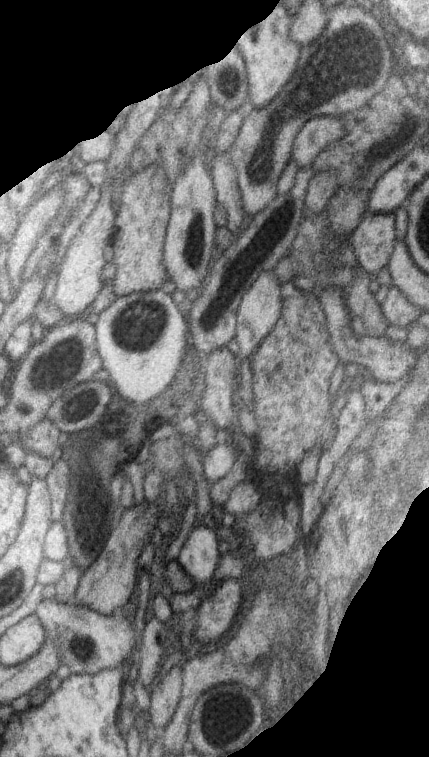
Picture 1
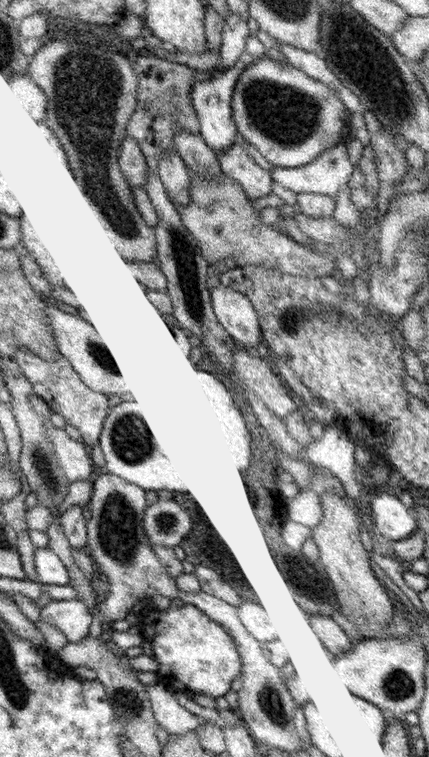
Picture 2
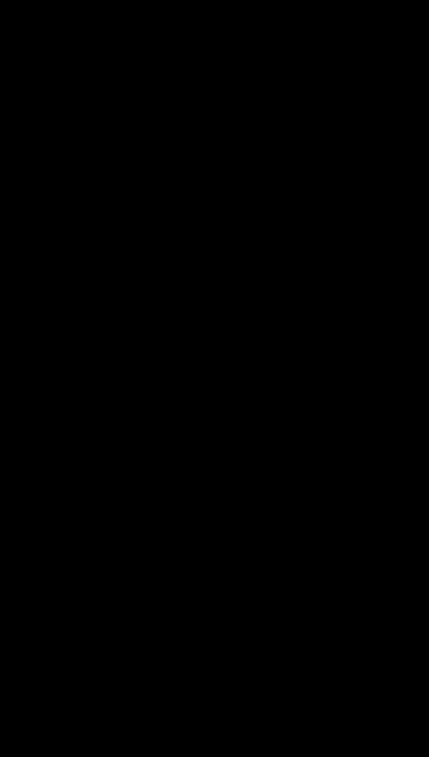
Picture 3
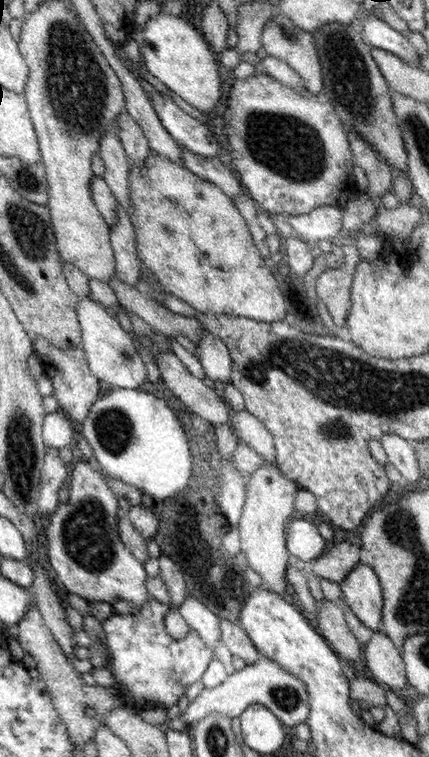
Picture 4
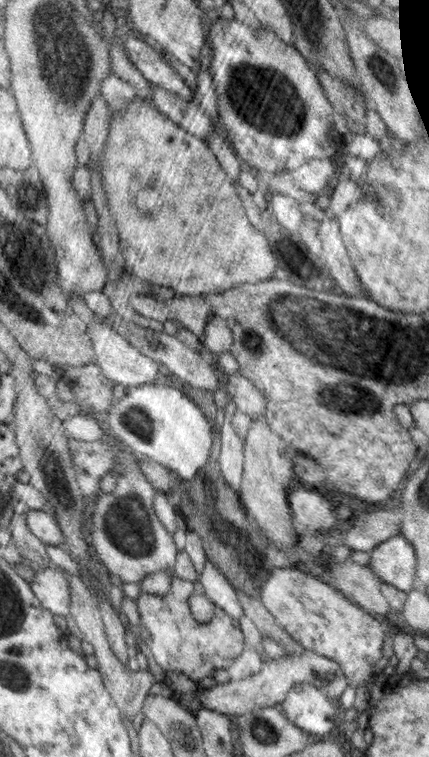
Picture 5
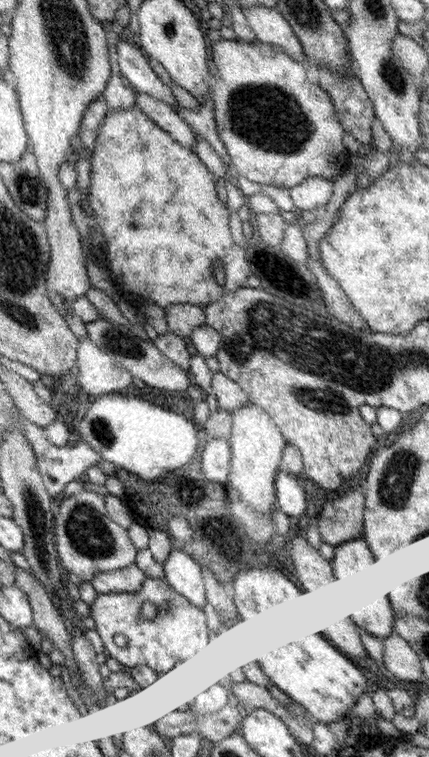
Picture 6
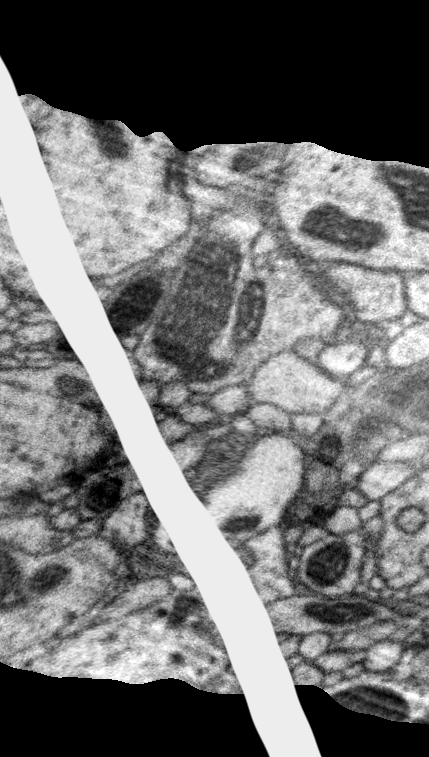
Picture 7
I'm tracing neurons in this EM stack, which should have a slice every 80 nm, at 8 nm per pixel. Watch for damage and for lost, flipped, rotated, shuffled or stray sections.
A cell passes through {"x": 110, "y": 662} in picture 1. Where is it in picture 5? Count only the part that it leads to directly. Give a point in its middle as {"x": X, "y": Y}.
{"x": 269, "y": 687}

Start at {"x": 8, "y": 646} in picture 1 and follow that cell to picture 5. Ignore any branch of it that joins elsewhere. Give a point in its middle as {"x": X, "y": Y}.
{"x": 305, "y": 706}

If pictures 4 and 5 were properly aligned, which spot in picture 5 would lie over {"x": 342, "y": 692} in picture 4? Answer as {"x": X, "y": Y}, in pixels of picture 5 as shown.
{"x": 381, "y": 652}

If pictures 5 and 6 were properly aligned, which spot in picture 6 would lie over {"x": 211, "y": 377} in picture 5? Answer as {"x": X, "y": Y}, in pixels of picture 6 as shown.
{"x": 193, "y": 380}

